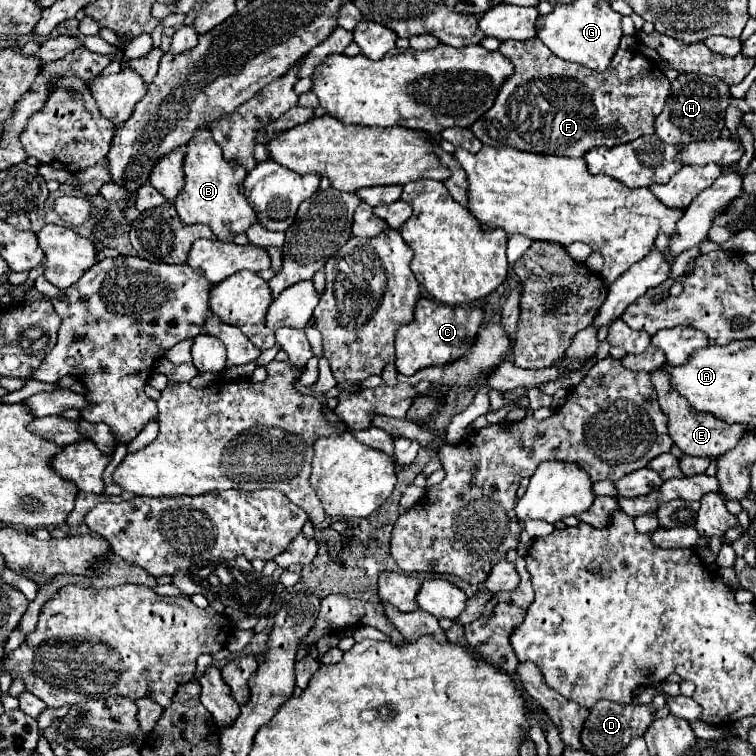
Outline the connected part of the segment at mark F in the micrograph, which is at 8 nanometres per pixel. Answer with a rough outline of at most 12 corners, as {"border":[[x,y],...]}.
{"border":[[538,38],[470,126],[486,146],[570,158],[654,134],[670,92],[640,50],[604,72]]}

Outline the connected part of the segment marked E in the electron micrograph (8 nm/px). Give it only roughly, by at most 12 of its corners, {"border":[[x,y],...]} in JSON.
{"border":[[652,372],[674,444],[690,456],[720,458],[748,426],[692,410]]}

